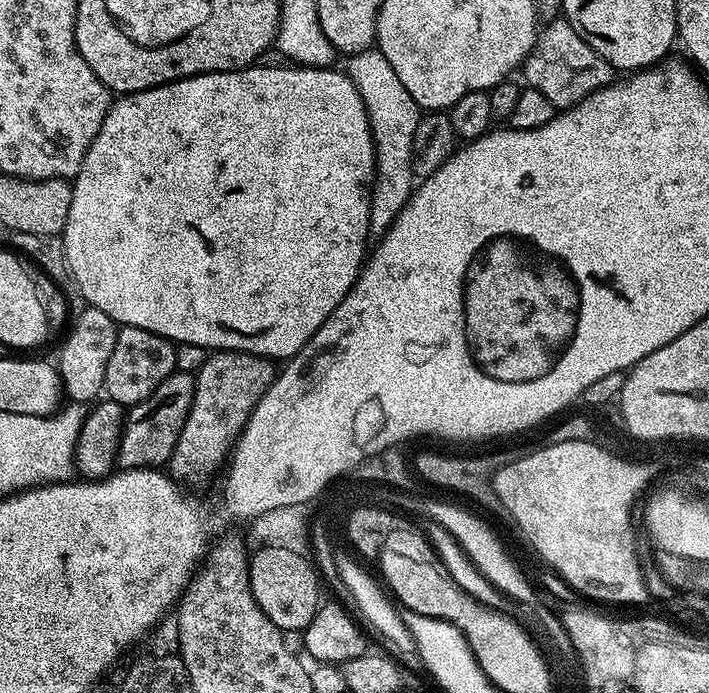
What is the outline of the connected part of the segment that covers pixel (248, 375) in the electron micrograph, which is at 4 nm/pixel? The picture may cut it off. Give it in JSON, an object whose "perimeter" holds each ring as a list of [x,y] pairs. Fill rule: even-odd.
{"perimeter":[[[216,350],[209,355],[205,364],[194,373],[194,402],[190,406],[186,426],[182,426],[182,434],[178,434],[174,454],[167,463],[177,481],[185,485],[196,484],[199,480],[210,479],[225,467],[249,414],[263,398],[264,391],[272,385],[276,374],[273,361],[249,352]]]}

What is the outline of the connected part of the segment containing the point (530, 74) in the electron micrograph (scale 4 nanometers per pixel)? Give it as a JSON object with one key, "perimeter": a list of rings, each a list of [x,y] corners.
{"perimeter":[[[563,18],[547,21],[539,29],[536,44],[522,65],[523,83],[550,98],[558,110],[572,108],[600,88],[606,88],[614,80],[614,69],[570,26]]]}

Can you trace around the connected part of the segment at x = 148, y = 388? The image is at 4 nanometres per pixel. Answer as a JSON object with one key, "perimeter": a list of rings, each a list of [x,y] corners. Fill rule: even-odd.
{"perimeter":[[[138,326],[121,327],[116,333],[114,350],[110,353],[110,362],[106,362],[104,392],[107,399],[125,406],[131,406],[150,398],[171,372],[177,371],[175,364],[176,344],[162,338],[150,330]]]}

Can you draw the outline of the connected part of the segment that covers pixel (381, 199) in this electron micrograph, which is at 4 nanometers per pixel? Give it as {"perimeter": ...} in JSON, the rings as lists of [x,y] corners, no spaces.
{"perimeter":[[[377,48],[353,53],[346,65],[348,76],[362,95],[368,121],[371,124],[372,141],[375,142],[376,171],[372,185],[369,237],[379,240],[388,232],[394,218],[400,213],[414,191],[412,152],[414,133],[418,128],[422,110],[407,93],[398,74]]]}

